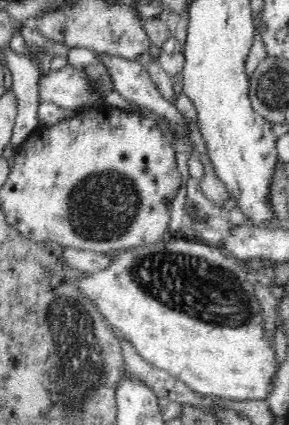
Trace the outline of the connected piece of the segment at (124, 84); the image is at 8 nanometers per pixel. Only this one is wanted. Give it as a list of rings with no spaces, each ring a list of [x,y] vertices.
[[[99,53],[99,62],[105,66],[113,88],[126,99],[126,101],[152,110],[170,122],[181,122],[188,126],[180,110],[161,95],[155,81],[151,79],[145,64],[136,59],[120,58],[116,55]]]

